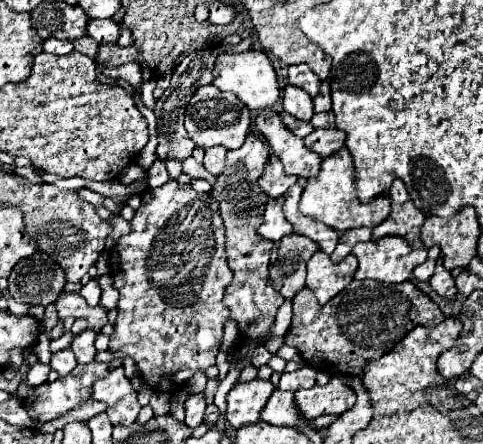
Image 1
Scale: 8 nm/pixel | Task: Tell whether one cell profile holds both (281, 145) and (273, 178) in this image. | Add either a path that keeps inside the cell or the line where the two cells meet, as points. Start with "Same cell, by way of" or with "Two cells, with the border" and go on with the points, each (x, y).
Two cells, with the border (272, 155), (276, 156), (283, 163), (284, 171), (288, 175), (293, 175), (299, 178)

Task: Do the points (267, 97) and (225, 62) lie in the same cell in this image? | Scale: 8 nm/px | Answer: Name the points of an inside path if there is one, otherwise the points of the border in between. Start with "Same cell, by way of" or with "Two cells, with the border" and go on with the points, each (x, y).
Same cell, by way of (240, 74)

